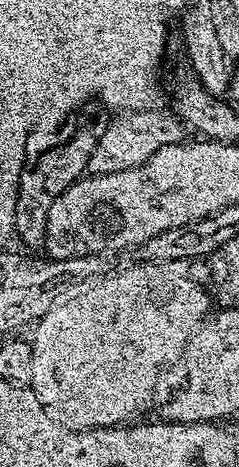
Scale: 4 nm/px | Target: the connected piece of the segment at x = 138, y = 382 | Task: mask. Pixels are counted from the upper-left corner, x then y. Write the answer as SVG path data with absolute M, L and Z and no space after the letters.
M187 261L131 263L126 266L128 269L112 272L52 305L49 312L39 318L34 326L35 338L29 341L32 347L29 385L44 405L62 415L72 426L85 429L122 426L134 418L131 416L138 409L145 408L155 389L159 368L186 350L187 342L212 312L212 294L195 282L189 266Z

